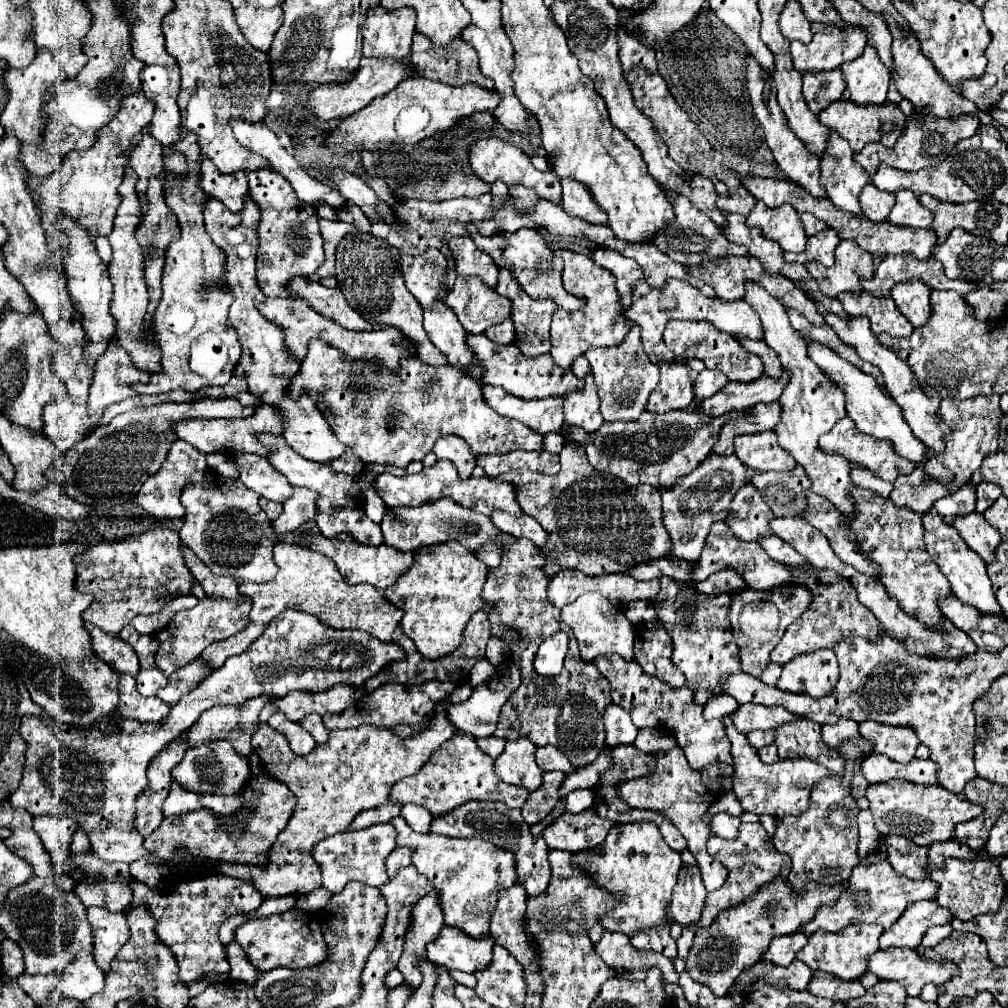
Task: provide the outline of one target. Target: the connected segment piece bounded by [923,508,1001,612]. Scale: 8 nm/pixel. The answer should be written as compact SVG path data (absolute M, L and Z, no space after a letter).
M931 508L923 514L923 528L925 528L927 552L929 552L931 560L941 568L945 578L949 580L951 592L965 604L975 606L979 612L1001 612L981 556L975 554L967 544L963 544L963 538L959 536L959 532L955 532L955 528L951 524L943 522L943 518L935 512L935 508Z

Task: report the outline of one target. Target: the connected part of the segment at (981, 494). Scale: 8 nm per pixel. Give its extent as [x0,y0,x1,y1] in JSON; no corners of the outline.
[977,482,1001,514]

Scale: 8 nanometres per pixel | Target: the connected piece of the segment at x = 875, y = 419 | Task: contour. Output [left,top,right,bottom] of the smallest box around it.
[807,340,927,464]

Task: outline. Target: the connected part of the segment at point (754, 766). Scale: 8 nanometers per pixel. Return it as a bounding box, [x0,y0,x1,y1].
[723,716,827,818]

